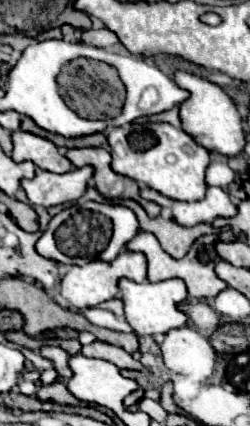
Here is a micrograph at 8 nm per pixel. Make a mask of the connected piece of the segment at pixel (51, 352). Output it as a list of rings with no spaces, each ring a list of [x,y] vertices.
[[[44,346],[44,348],[40,348],[40,356],[46,358],[46,360],[50,360],[50,362],[54,364],[56,372],[58,372],[62,378],[70,378],[70,376],[72,376],[72,372],[70,372],[70,368],[68,368],[68,358],[70,358],[70,354],[68,354],[66,350],[62,350],[60,346]]]

